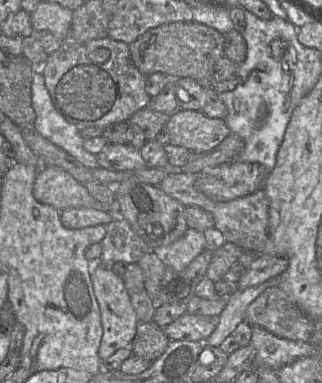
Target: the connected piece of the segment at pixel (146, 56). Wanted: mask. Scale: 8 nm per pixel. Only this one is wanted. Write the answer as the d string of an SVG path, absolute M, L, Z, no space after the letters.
M195 21L171 22L147 30L129 44L129 50L133 64L145 76L160 72L170 78L192 78L207 84L213 66L224 56L224 36Z

